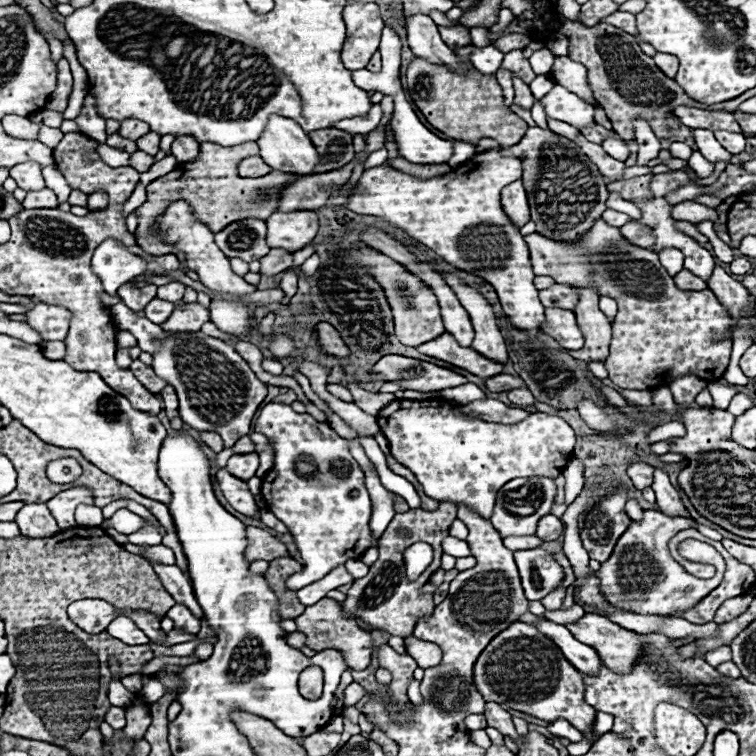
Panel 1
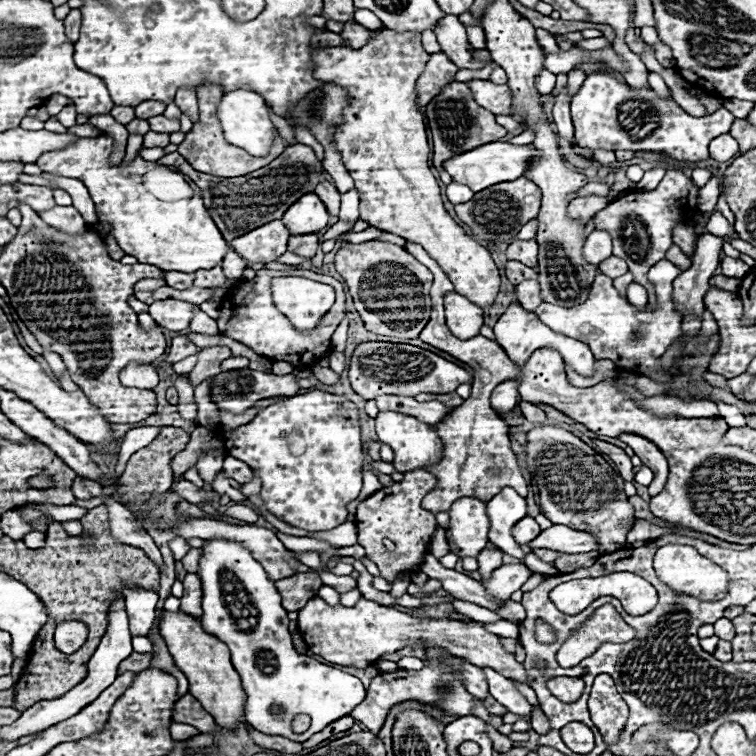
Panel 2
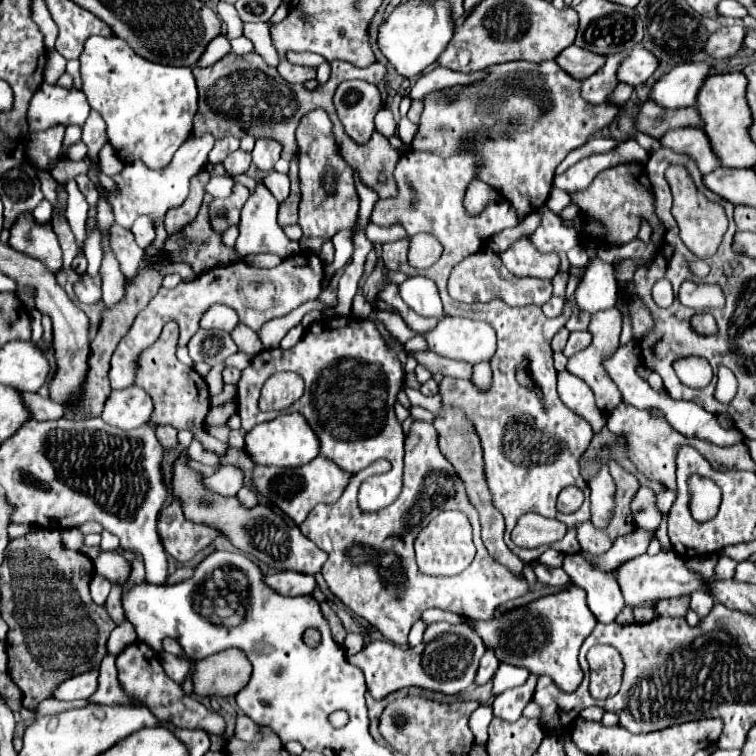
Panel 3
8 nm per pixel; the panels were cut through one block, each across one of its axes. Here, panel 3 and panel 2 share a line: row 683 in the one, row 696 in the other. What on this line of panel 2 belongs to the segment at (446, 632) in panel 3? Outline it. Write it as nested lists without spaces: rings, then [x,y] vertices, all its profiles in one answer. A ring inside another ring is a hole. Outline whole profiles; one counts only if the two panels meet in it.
[[[424,646],[424,668],[422,670],[398,670],[394,674],[380,672],[370,682],[370,686],[366,690],[366,700],[362,700],[362,704],[358,704],[358,708],[354,708],[354,712],[350,712],[350,716],[354,720],[362,722],[374,734],[378,734],[380,728],[384,726],[384,720],[386,720],[390,708],[396,706],[396,704],[402,704],[406,700],[416,700],[420,704],[438,706],[440,710],[444,710],[448,714],[454,714],[456,718],[470,716],[472,708],[474,708],[474,698],[464,688],[462,680],[454,672],[454,668],[444,664],[448,658],[454,658],[454,656],[450,652],[446,652],[444,648]]]

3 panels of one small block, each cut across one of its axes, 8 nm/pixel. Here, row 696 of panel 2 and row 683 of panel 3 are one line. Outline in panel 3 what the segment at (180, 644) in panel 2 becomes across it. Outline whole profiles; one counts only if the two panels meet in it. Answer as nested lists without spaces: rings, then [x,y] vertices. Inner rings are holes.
[[[238,648],[212,654],[194,666],[194,692],[198,696],[236,696],[248,682],[252,664]]]

